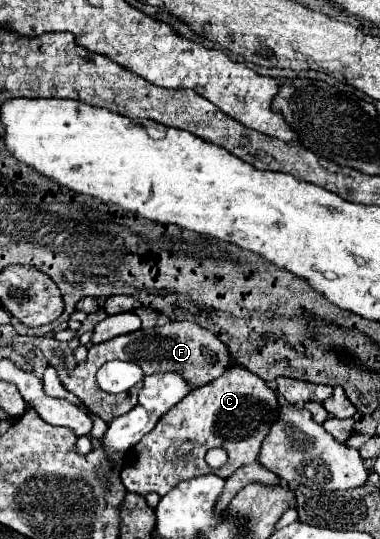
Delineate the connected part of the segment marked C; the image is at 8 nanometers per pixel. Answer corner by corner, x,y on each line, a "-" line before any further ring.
239,365
229,367
219,379
193,389
157,421
157,427
125,455
121,481
127,491
139,495
151,491
167,495
177,483
213,471
205,463
205,453
211,447
227,449
231,461
213,471
227,479
239,467
257,461
261,443
269,435
269,427
277,421
279,411
281,405
275,391
259,375

